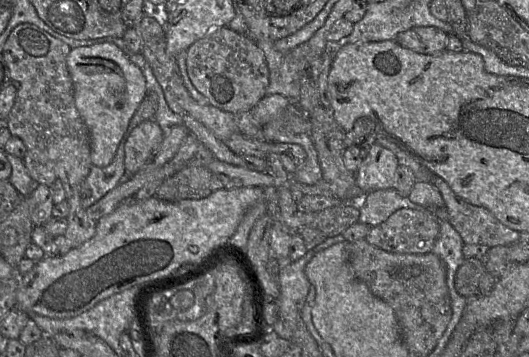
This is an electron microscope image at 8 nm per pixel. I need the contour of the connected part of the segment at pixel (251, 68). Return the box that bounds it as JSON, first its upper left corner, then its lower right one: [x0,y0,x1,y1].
[187,26,270,114]

